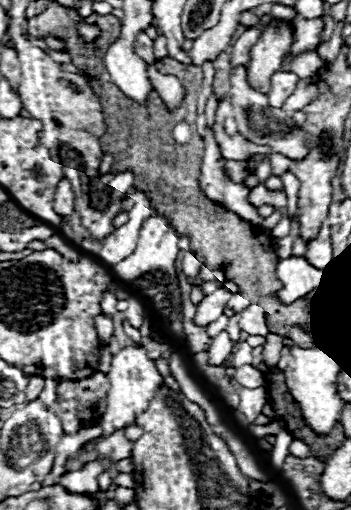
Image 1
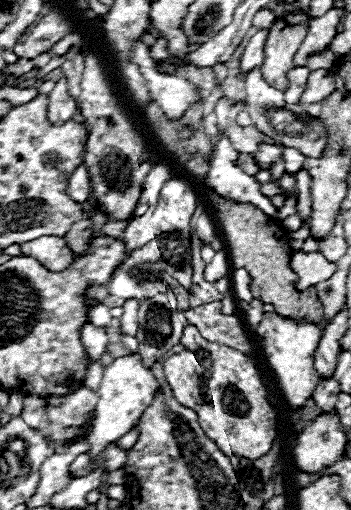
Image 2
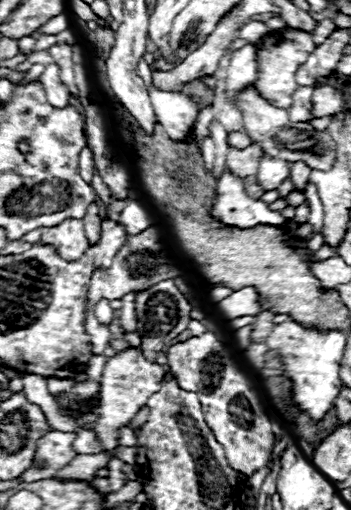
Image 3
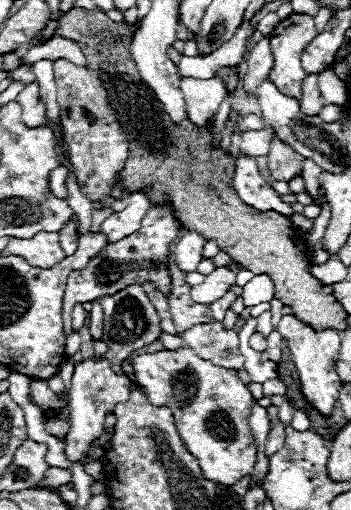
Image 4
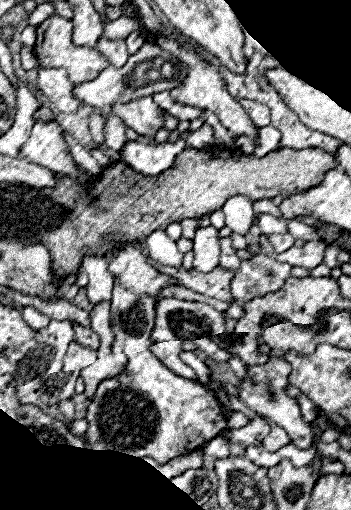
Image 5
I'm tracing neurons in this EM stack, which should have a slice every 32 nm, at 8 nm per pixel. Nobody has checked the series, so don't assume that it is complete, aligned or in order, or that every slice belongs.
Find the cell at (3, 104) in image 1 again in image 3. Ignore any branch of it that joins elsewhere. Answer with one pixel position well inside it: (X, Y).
(58, 94)

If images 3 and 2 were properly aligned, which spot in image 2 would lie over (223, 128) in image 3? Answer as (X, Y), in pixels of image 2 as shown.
(228, 108)

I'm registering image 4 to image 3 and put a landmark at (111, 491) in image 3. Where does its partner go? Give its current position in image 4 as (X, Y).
(76, 505)

